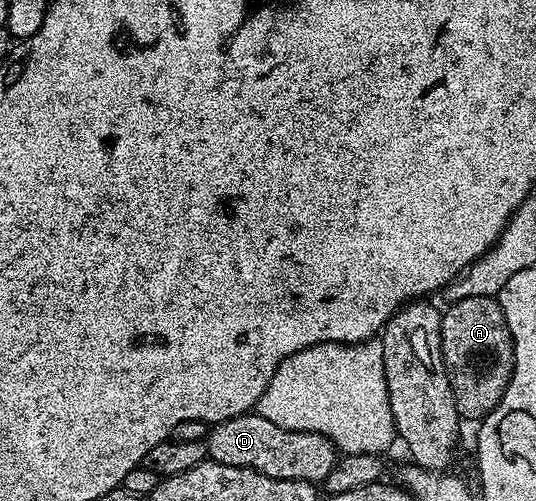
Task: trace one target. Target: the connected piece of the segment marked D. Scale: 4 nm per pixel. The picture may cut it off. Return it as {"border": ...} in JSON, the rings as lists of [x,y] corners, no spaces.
{"border":[[[257,411],[242,413],[233,419],[212,424],[205,438],[210,460],[242,469],[255,469],[273,479],[322,483],[333,471],[337,460],[335,444],[319,433],[302,433],[277,427]]]}

